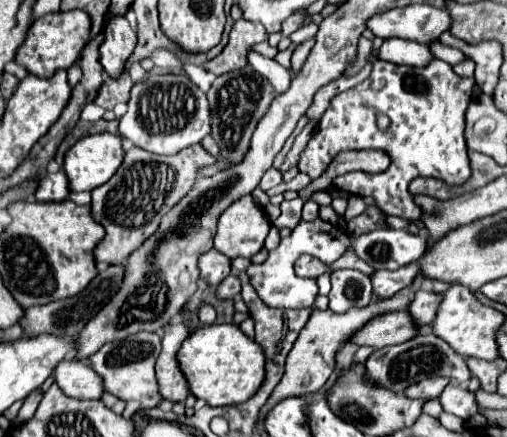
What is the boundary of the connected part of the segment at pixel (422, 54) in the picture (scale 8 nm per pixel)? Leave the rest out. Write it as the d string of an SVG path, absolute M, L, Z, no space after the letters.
M387 38L379 48L379 58L395 64L407 64L407 66L425 66L433 54L425 44L403 40L403 38Z

